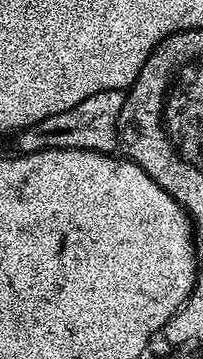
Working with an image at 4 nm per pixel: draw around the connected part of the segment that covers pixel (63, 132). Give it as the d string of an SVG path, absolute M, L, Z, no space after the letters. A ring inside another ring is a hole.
M106 90L89 96L89 100L81 100L81 104L73 104L73 108L65 108L65 112L57 112L53 116L45 116L45 120L24 126L18 131L19 154L32 154L42 150L92 150L98 154L111 154L115 145L121 142L119 117L123 107L124 91Z

